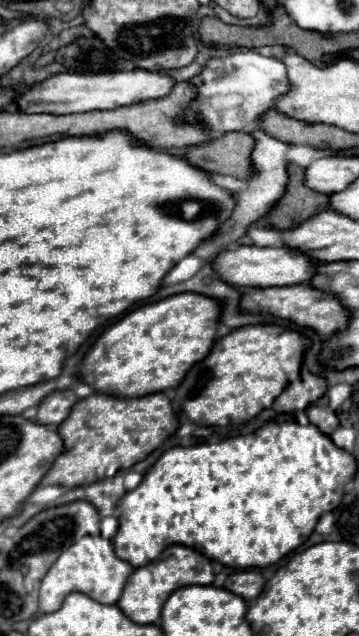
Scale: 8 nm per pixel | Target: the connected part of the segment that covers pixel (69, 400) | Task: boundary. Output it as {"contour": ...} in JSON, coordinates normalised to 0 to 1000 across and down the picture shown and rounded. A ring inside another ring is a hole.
{"contour":[[[201,613],[145,616],[111,638],[106,638],[106,667],[123,670],[167,670],[201,648],[206,635],[223,626]]]}

